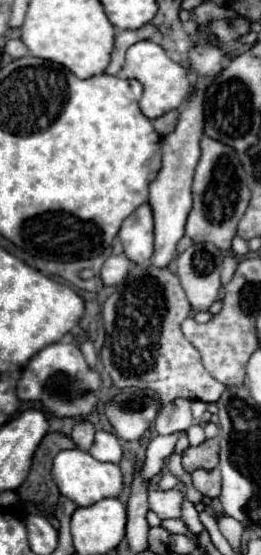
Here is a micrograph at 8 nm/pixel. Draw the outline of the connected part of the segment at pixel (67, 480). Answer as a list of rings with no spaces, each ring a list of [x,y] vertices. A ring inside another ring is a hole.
[[[79,448],[63,450],[53,460],[53,478],[61,490],[63,496],[73,500],[77,506],[91,506],[93,502],[99,502],[101,498],[119,496],[123,488],[123,476],[117,464],[111,462],[99,462],[89,452],[83,452]]]

